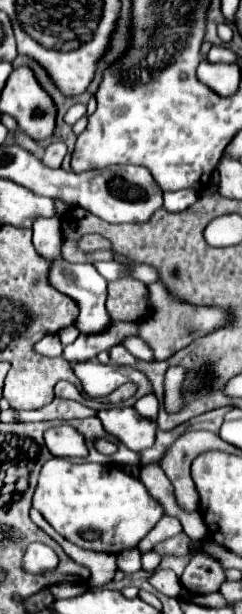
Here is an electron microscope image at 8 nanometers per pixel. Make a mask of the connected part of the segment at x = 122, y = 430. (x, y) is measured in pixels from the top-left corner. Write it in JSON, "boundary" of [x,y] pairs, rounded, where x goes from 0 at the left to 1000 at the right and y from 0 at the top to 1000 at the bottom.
{"boundary":[[[455,664],[405,671],[405,681],[430,691],[430,700],[479,710],[521,730],[587,736],[636,723],[645,687],[595,678],[570,678],[554,664]]]}

